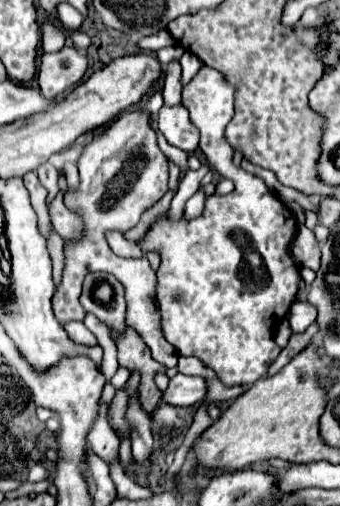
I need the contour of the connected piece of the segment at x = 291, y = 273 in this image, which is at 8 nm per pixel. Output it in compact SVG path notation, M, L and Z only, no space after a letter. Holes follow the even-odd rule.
M202 65L194 79L184 87L182 105L190 111L190 117L196 117L196 127L200 129L199 149L204 152L214 172L233 181L234 191L228 195L208 197L202 215L196 219L186 221L180 217L178 221L170 221L166 215L156 219L146 235L140 237L138 245L144 253L156 251L162 259L156 289L162 313L162 333L166 341L174 345L180 355L194 355L204 361L216 371L224 385L252 385L266 375L270 363L280 353L280 347L274 343L274 327L287 315L300 287L300 273L288 251L298 223L294 213L290 213L290 209L272 195L260 177L246 173L234 164L234 150L224 137L224 127L234 115L234 87L226 83L224 75L208 65ZM246 249L258 253L264 263L244 263Z

